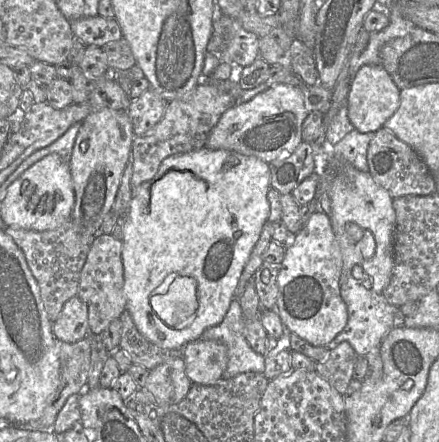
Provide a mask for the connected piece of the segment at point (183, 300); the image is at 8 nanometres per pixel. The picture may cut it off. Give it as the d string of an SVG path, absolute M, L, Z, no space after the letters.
M177 276L164 294L152 294L150 305L156 315L170 328L174 327L178 319L184 319L198 309L197 284L189 276Z

